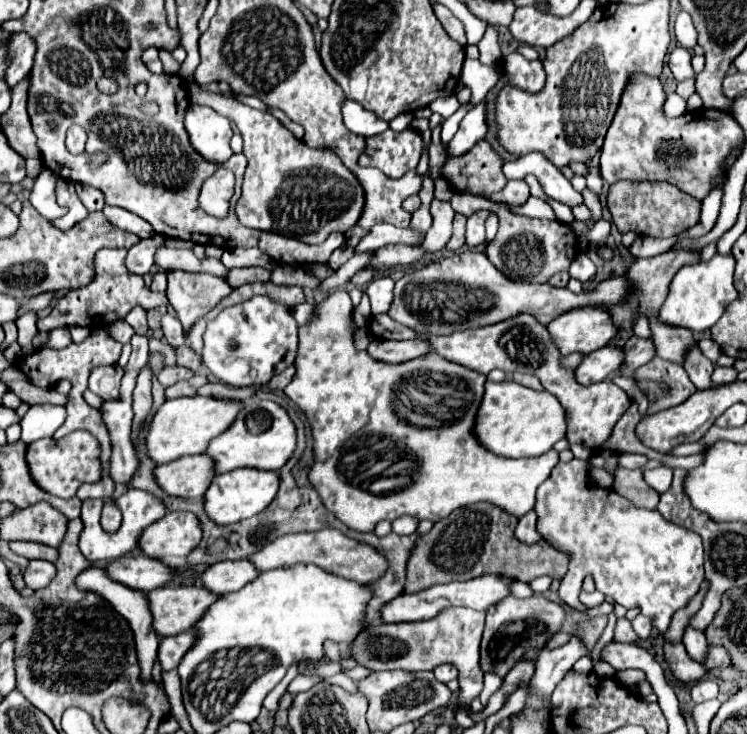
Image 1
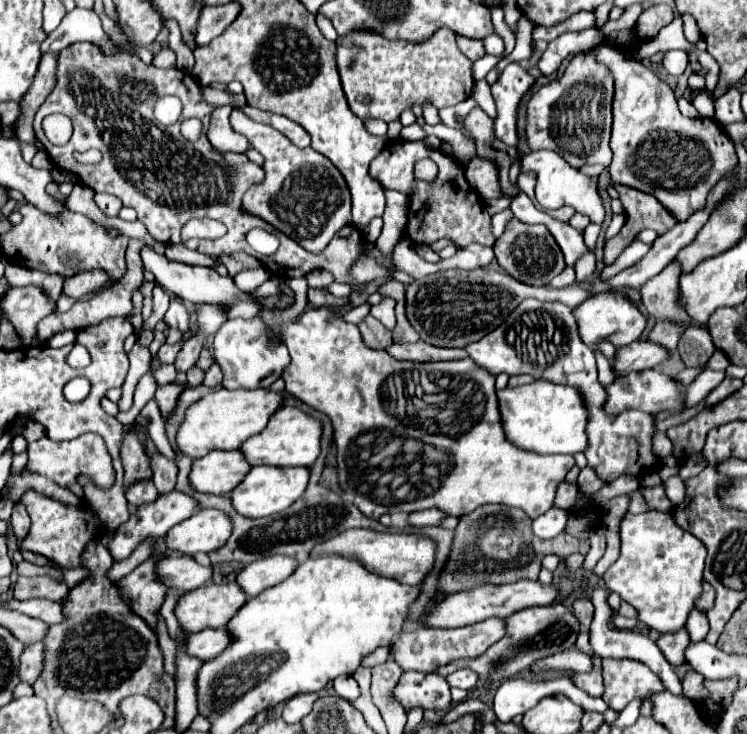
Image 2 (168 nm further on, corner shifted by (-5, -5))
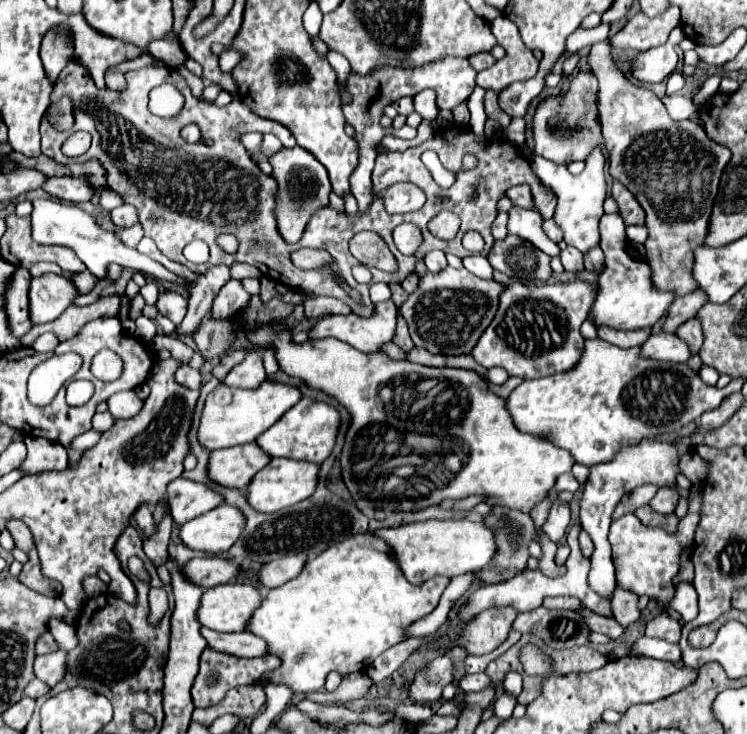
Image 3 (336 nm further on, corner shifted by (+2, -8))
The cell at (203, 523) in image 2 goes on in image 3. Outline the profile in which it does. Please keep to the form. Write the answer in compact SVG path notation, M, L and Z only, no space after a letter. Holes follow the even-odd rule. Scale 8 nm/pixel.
M220 504L216 510L186 522L180 530L180 538L192 550L222 554L240 538L244 524L246 518L236 506Z

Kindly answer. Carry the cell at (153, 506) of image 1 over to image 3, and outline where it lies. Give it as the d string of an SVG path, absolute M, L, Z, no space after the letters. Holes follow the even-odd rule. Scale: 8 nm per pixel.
M176 478L168 486L168 496L172 496L172 518L176 524L186 524L224 502L220 492L188 478Z

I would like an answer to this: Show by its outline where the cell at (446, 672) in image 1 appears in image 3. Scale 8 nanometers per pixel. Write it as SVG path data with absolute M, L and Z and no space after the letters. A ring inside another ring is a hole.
M468 674L468 676L464 676L462 682L460 682L460 686L462 686L464 692L478 692L478 690L484 690L484 688L488 688L488 686L492 686L492 684L494 684L494 682L492 682L490 676L486 676L486 674Z

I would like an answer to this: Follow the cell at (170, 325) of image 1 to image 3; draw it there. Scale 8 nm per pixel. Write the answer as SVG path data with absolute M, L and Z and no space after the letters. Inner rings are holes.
M164 290L158 294L158 302L156 302L156 308L162 316L170 318L176 326L180 326L184 314L186 314L186 304L188 298L182 296L180 292L174 292L174 290Z

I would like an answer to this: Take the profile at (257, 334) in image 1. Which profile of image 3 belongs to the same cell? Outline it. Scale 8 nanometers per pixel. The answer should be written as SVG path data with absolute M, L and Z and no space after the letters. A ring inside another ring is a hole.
M250 350L238 366L234 366L228 376L224 378L224 384L236 386L236 388L256 388L260 382L264 382L266 372L262 366L262 356L256 350Z

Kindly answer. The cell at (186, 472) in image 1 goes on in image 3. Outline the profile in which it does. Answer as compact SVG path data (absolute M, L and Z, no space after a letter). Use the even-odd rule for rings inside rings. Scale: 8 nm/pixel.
M256 444L230 446L210 452L208 476L226 488L248 488L248 482L270 462L270 456Z

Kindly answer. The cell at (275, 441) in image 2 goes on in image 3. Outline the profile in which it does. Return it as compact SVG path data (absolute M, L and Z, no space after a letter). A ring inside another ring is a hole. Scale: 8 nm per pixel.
M302 398L292 410L288 410L288 414L284 414L284 418L280 418L274 426L270 426L264 434L260 434L256 442L260 442L260 446L264 446L268 454L272 454L272 458L284 456L292 460L306 460L306 462L322 464L334 450L340 424L342 424L340 412L334 406L322 400Z

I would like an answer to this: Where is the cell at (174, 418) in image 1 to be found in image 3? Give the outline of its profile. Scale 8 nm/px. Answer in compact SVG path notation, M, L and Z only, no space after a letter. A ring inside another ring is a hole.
M264 380L254 390L230 388L224 382L220 382L206 398L204 416L200 420L200 430L198 430L198 440L208 450L254 442L264 430L268 430L276 420L280 420L300 400L302 400L300 388L282 384L278 380Z

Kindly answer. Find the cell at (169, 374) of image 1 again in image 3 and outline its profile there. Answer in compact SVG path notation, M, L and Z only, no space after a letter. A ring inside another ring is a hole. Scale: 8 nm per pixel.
M180 366L176 370L176 376L174 378L176 378L178 384L182 384L186 388L200 388L200 384L202 384L200 372L194 370L194 368L190 368L190 366Z

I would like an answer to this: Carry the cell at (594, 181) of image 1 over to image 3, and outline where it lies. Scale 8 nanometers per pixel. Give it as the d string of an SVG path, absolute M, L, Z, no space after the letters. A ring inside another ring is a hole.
M604 214L600 220L600 234L600 246L606 254L606 270L598 278L600 294L592 306L594 324L606 324L616 330L638 330L644 326L654 326L674 302L674 292L662 292L654 286L652 268L630 248L632 244L624 234L624 222L620 214Z

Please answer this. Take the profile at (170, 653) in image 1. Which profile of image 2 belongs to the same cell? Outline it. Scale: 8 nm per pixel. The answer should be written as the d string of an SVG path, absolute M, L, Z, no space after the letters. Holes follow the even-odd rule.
M203 629L199 633L187 635L183 647L189 657L207 661L207 659L213 659L215 655L219 655L219 651L223 651L229 641L231 639L227 637L225 629Z

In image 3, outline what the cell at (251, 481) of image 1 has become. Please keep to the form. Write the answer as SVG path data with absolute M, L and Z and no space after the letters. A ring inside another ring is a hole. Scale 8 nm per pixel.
M272 458L270 464L256 474L256 478L248 486L248 502L256 506L260 512L278 512L282 508L294 506L306 498L310 498L316 490L320 474L320 464L314 462L298 462L290 458Z

